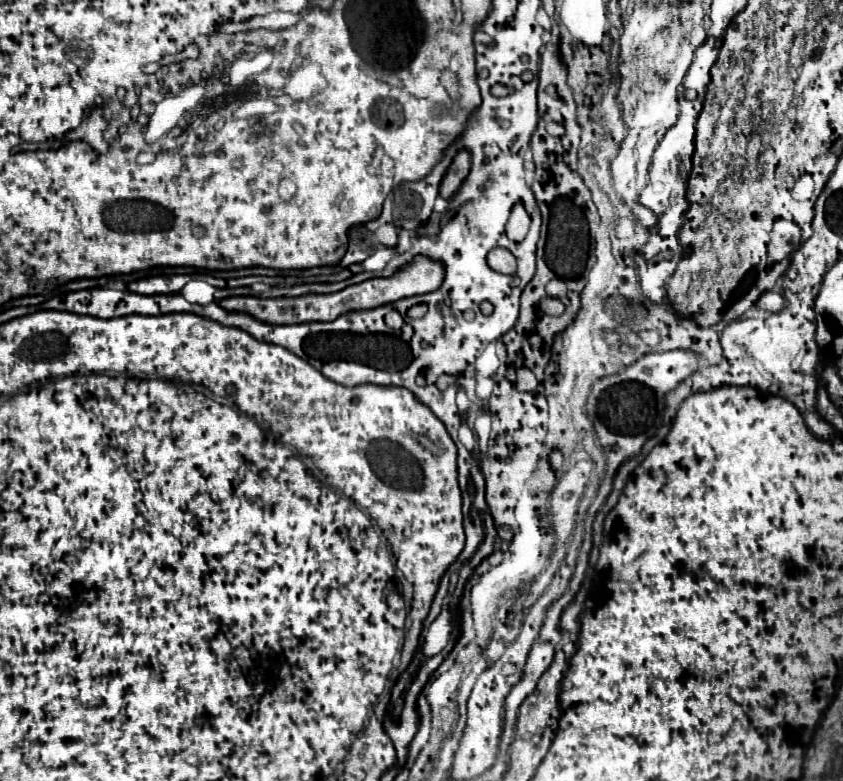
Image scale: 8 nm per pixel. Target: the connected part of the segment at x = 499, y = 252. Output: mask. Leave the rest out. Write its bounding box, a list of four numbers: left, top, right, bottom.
[487,248,517,274]

